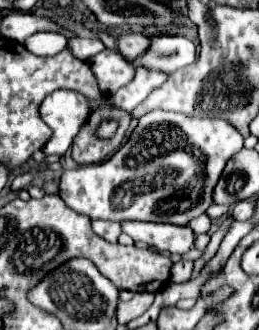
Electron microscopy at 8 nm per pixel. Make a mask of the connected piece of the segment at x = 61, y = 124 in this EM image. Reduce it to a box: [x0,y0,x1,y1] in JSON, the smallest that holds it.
[39,89,87,155]

